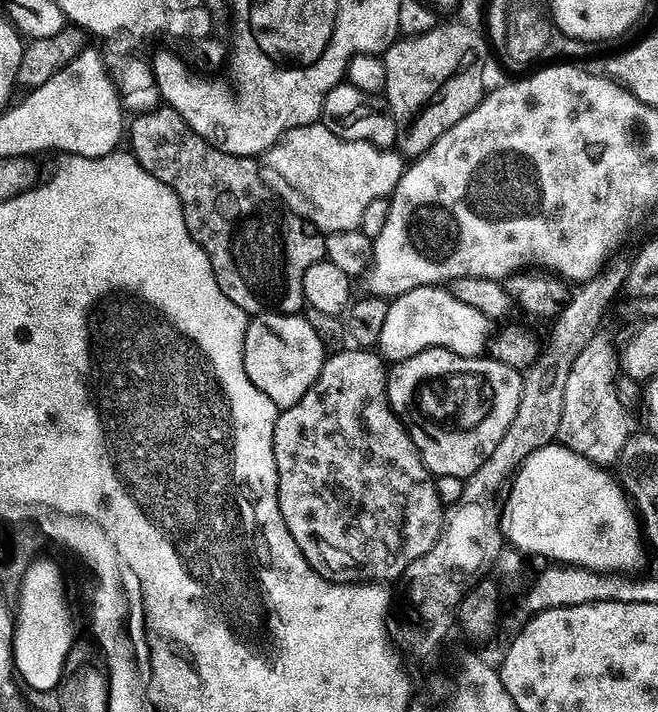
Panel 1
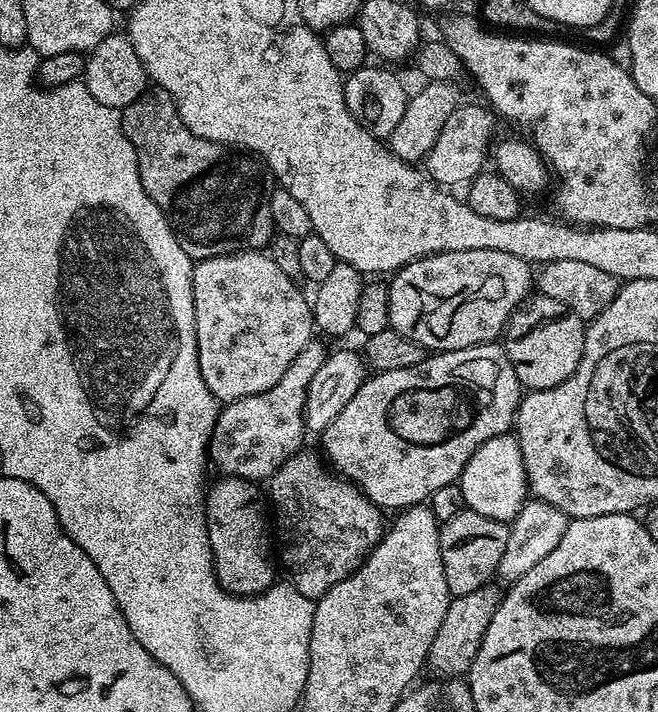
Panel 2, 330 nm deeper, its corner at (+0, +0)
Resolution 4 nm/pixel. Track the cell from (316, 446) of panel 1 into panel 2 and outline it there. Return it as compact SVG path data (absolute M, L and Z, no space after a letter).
M298 450L282 462L282 466L266 484L266 496L271 507L276 507L277 514L284 519L280 524L280 544L284 547L280 556L284 559L284 568L292 575L289 576L290 583L313 602L356 571L386 531L385 513L381 507L361 490L359 484L333 474L329 465L324 464L304 464L303 451Z

